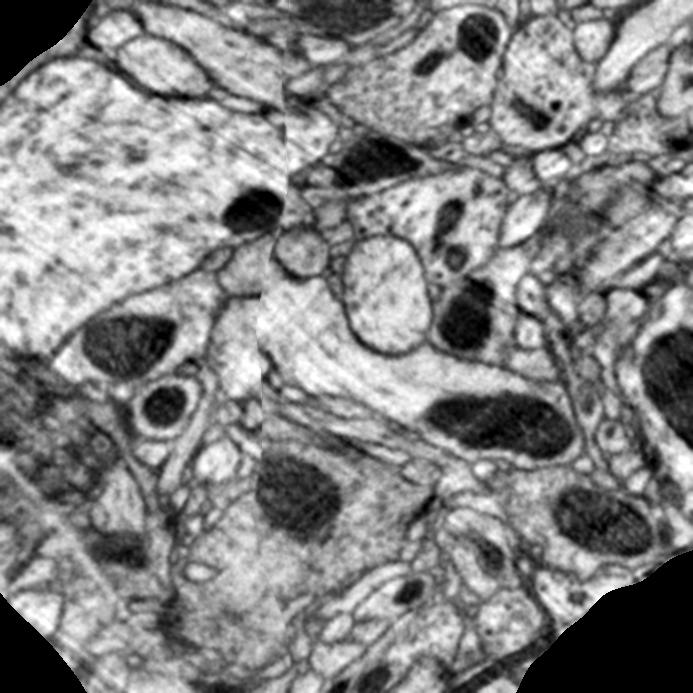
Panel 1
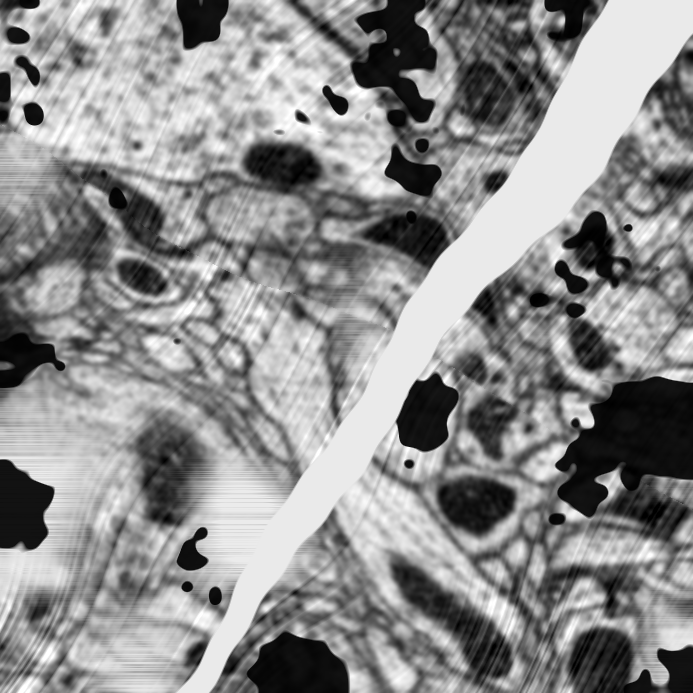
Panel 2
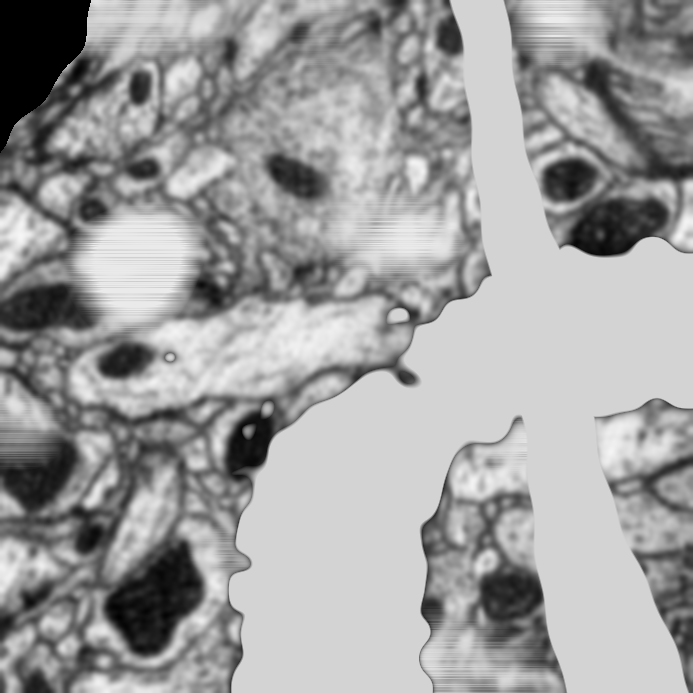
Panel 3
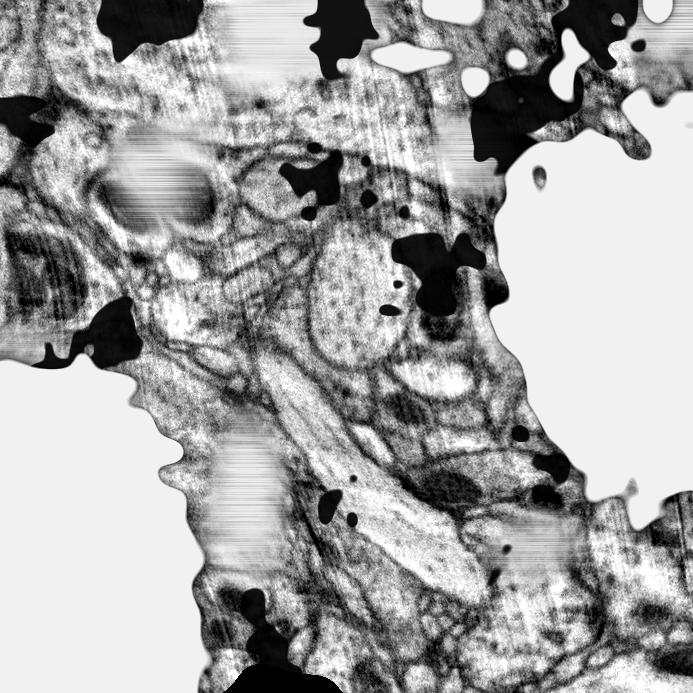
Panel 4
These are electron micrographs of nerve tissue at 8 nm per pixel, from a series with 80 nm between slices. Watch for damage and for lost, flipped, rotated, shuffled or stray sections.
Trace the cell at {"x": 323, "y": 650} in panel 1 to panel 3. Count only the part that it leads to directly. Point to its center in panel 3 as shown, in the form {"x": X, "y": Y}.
{"x": 186, "y": 75}

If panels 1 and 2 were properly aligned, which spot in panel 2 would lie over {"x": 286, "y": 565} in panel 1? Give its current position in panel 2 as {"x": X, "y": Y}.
{"x": 110, "y": 484}

